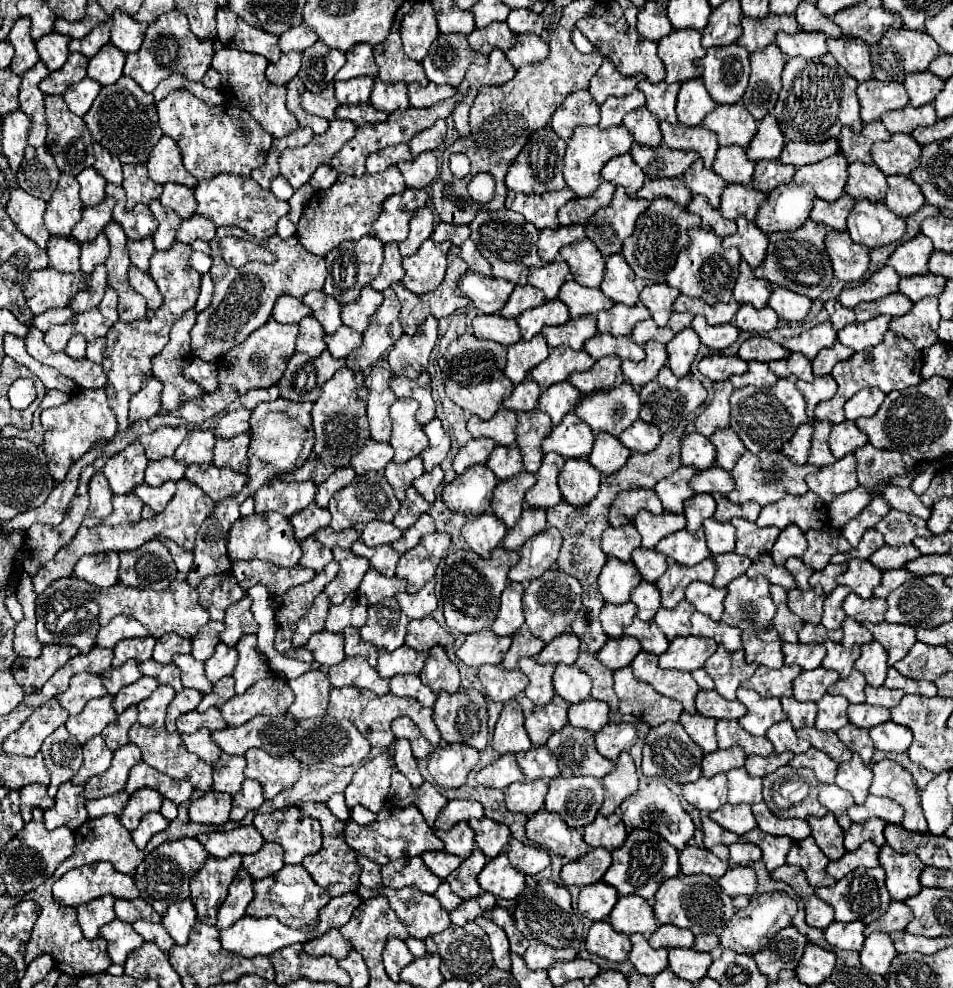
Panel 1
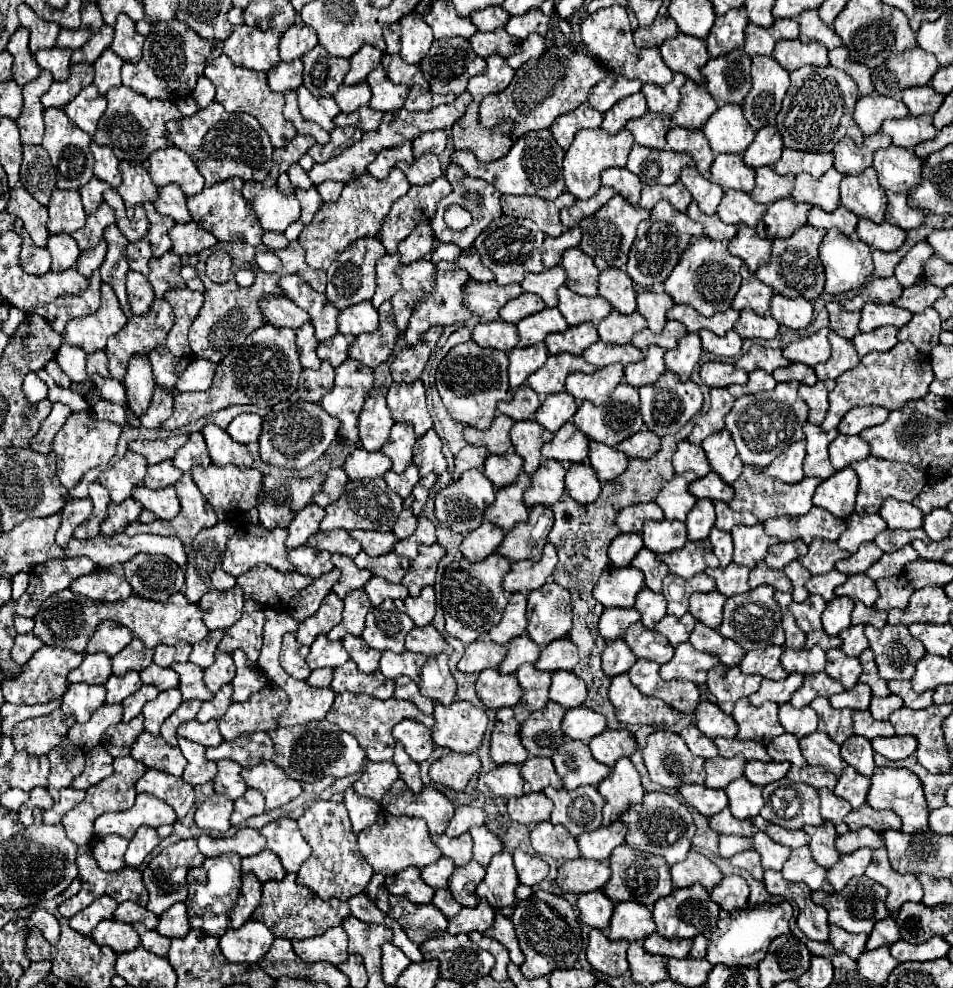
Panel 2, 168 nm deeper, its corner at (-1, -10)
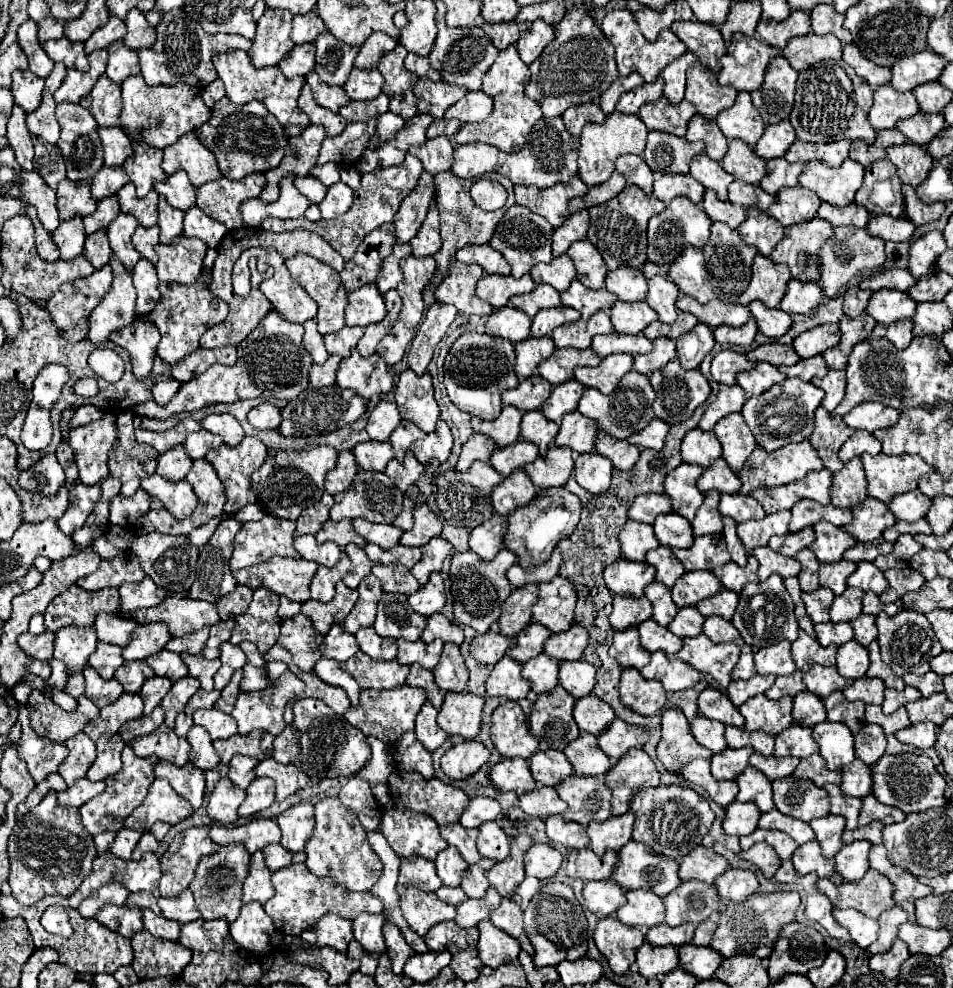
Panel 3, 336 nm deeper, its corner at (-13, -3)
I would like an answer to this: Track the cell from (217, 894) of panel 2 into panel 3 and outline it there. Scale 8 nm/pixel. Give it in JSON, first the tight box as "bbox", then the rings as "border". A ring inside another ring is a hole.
{"bbox":[190,845,250,923],"border":[[[242,845],[218,847],[212,855],[200,859],[196,867],[196,877],[190,883],[190,891],[194,893],[196,909],[200,911],[202,919],[228,919],[232,923],[238,917],[242,907],[240,891],[248,875],[248,865],[250,865],[250,853]]]}

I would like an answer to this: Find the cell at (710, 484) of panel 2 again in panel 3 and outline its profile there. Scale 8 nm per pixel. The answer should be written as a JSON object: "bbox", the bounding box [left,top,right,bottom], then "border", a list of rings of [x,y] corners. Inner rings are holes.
{"bbox":[696,459,740,493],"border":[[[716,459],[714,463],[710,463],[710,467],[704,469],[696,487],[700,489],[700,493],[706,493],[710,489],[716,489],[720,493],[738,493],[740,479],[724,459]]]}

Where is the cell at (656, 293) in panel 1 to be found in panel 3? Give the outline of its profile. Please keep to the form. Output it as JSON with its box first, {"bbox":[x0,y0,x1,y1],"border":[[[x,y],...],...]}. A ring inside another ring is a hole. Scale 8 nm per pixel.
{"bbox":[646,275,680,323],"border":[[[660,275],[648,279],[646,303],[650,303],[650,307],[654,307],[654,311],[658,313],[658,319],[662,323],[674,323],[676,321],[678,293],[680,293],[678,287]]]}

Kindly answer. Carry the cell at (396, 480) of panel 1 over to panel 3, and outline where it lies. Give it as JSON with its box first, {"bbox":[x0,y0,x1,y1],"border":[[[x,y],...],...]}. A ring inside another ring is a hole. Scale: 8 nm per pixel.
{"bbox":[384,451,424,493],"border":[[[408,451],[406,457],[404,457],[404,461],[392,459],[388,463],[388,467],[386,467],[384,473],[388,473],[388,477],[394,481],[394,485],[404,493],[424,473],[424,465],[418,463],[418,459],[414,459],[412,451]]]}

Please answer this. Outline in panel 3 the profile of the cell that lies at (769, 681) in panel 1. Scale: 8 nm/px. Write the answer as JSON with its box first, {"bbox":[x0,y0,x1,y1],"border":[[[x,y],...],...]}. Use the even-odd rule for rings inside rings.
{"bbox":[766,669,806,699],"border":[[[796,669],[794,675],[788,675],[788,677],[776,677],[776,683],[766,691],[766,697],[770,699],[780,699],[784,695],[794,697],[796,693],[806,689],[802,679],[804,679],[804,669]]]}

